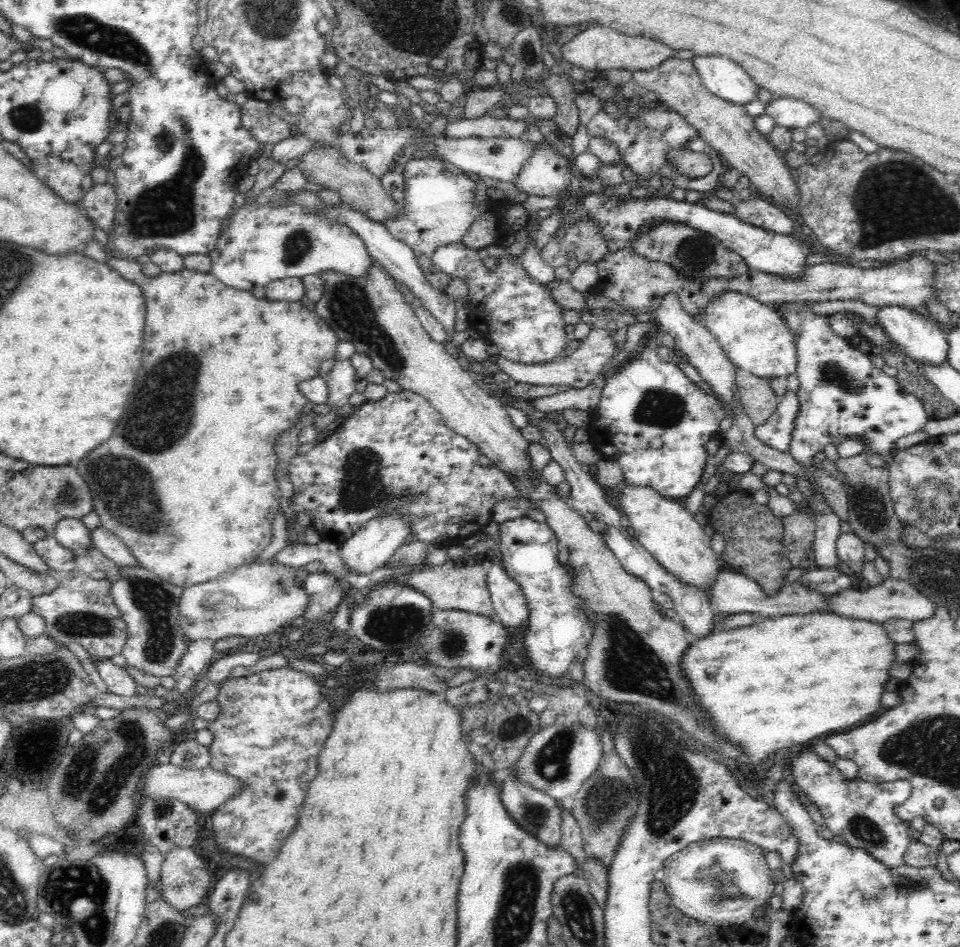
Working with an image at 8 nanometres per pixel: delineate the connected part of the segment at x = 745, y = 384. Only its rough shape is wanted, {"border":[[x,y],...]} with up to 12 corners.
{"border":[[736,368],[735,387],[751,422],[779,404],[770,379]]}

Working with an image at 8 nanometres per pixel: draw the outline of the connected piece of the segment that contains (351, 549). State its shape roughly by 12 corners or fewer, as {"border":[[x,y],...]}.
{"border":[[386,514],[343,542],[350,574],[370,574],[404,544],[411,521]]}

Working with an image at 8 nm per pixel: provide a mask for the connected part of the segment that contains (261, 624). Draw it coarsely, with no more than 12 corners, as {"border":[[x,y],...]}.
{"border":[[271,558],[183,590],[188,642],[256,638],[302,618],[296,569]]}

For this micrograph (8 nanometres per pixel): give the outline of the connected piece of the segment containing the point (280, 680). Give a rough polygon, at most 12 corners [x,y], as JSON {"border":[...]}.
{"border":[[289,665],[229,678],[209,765],[218,845],[278,854],[334,721]]}

